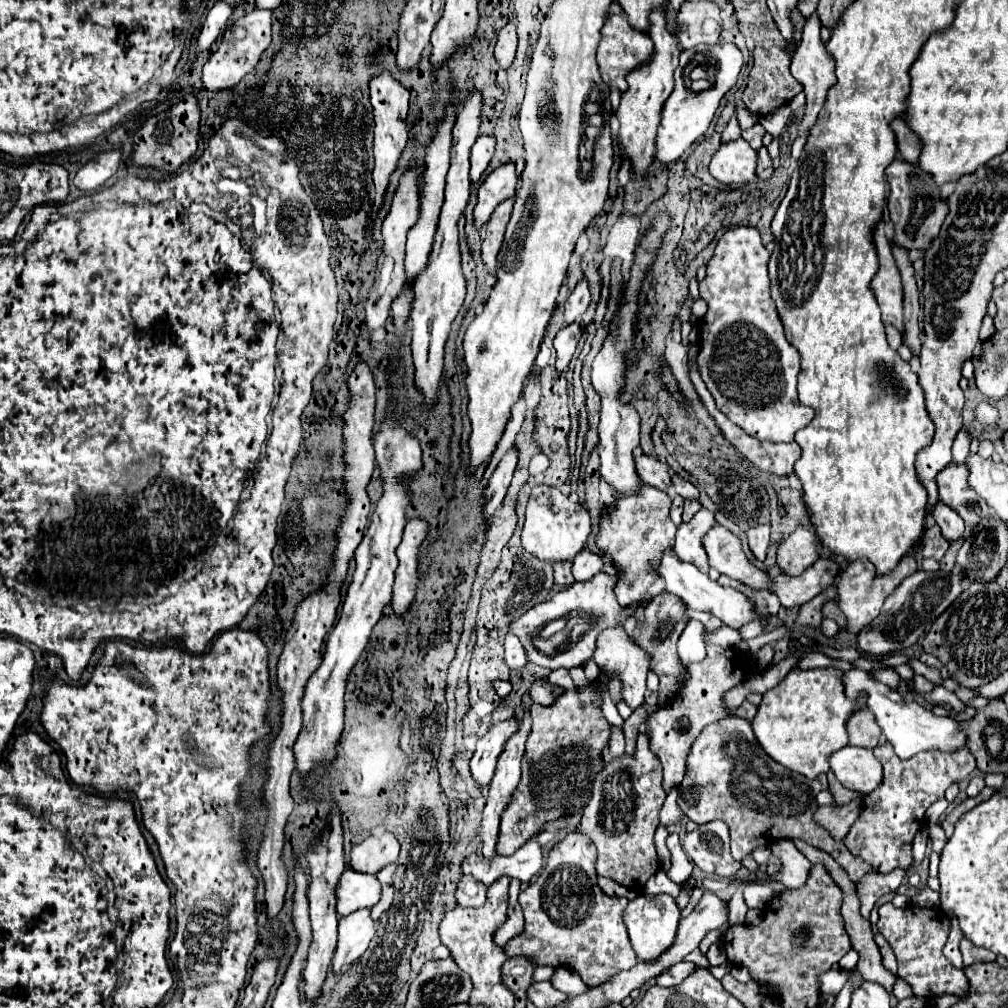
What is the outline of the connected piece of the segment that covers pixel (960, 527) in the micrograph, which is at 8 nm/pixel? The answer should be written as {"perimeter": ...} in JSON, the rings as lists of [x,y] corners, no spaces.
{"perimeter":[[[937,504],[935,510],[933,510],[933,518],[935,522],[939,524],[941,528],[941,534],[947,538],[947,540],[957,540],[963,536],[963,530],[965,530],[965,522],[959,518],[959,514],[949,508],[947,504]]]}

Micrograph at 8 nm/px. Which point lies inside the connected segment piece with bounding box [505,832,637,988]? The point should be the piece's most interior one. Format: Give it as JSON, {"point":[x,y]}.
{"point":[568,921]}

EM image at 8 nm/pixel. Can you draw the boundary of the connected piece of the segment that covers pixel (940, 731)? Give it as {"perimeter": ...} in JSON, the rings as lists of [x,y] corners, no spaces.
{"perimeter":[[[863,670],[845,672],[843,682],[845,682],[845,694],[851,696],[851,698],[855,698],[863,690],[867,692],[867,708],[875,714],[877,724],[881,726],[885,738],[891,742],[891,746],[895,748],[895,752],[897,752],[897,756],[901,760],[911,758],[917,752],[927,752],[927,750],[955,752],[957,748],[967,746],[965,732],[961,732],[961,726],[959,726],[959,722],[955,718],[951,718],[951,716],[943,716],[943,718],[935,716],[933,712],[923,708],[913,698],[905,698],[899,692],[891,692],[885,684],[873,680],[867,672],[863,672]]]}

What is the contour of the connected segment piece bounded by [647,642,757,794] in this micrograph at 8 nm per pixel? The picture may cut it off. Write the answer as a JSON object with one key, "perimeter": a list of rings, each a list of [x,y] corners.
{"perimeter":[[[707,644],[707,656],[705,660],[687,666],[689,678],[683,682],[683,688],[675,694],[675,698],[667,704],[661,706],[657,712],[653,712],[649,716],[649,744],[651,744],[651,752],[661,760],[663,764],[663,788],[669,794],[675,786],[681,784],[683,780],[683,760],[687,758],[687,752],[695,740],[695,736],[709,726],[711,722],[717,722],[721,718],[727,716],[737,716],[737,718],[745,718],[745,720],[753,720],[757,706],[753,706],[751,702],[743,702],[739,708],[729,710],[725,706],[723,696],[735,688],[737,684],[745,682],[745,676],[749,674],[751,668],[751,656],[743,654],[737,648],[721,648],[717,644]]]}

